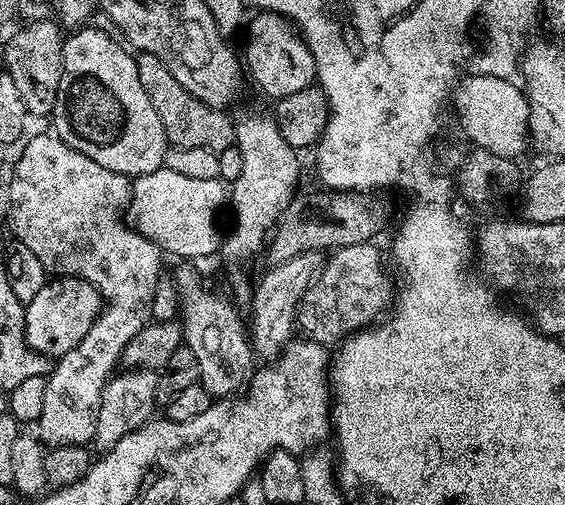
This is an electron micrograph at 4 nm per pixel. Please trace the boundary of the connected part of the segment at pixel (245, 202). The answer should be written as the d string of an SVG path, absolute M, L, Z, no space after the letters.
M269 112L246 113L237 118L234 121L234 144L244 164L240 179L232 183L228 193L229 208L234 208L234 226L230 234L227 232L223 236L220 253L230 261L246 261L267 248L268 238L280 215L284 215L287 207L296 200L302 169L298 166L299 150L293 149L288 139L280 135L278 124Z

